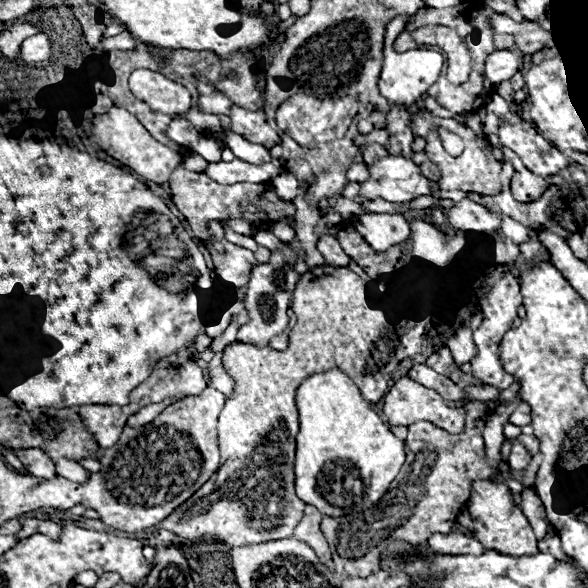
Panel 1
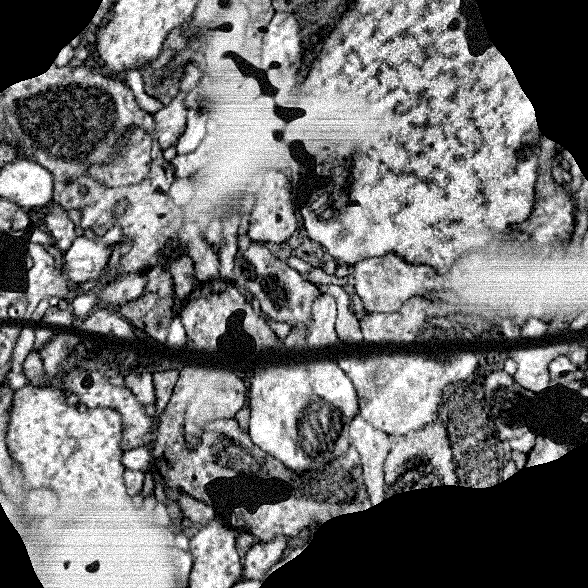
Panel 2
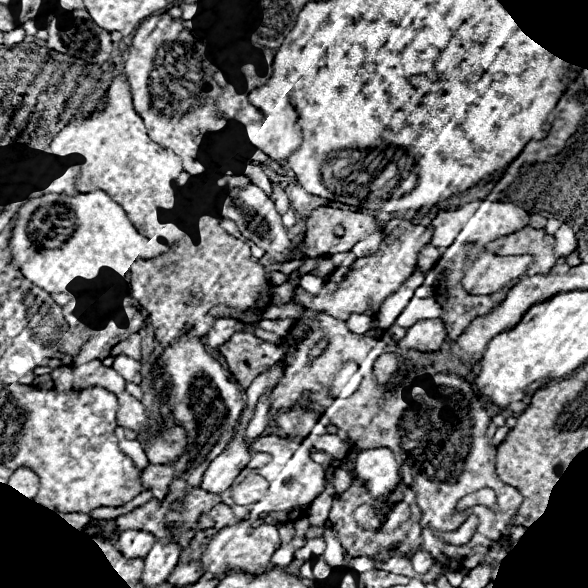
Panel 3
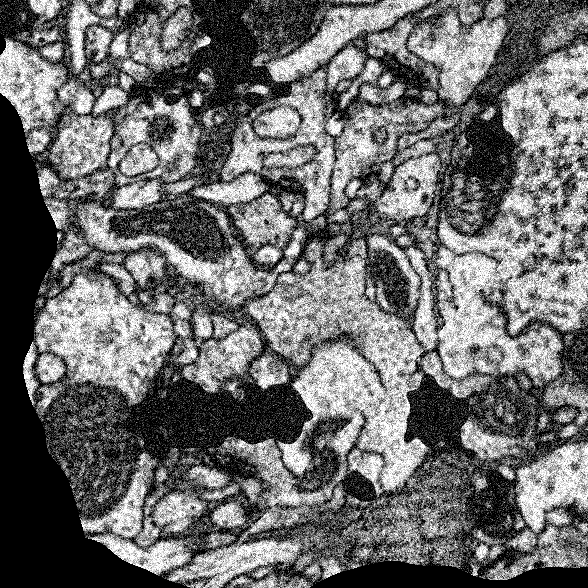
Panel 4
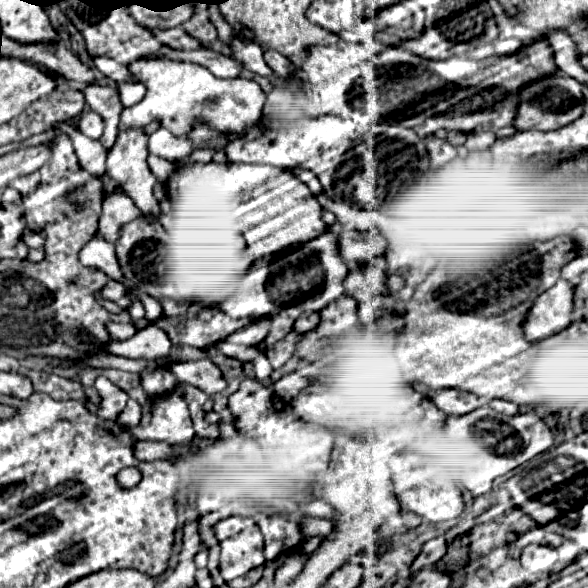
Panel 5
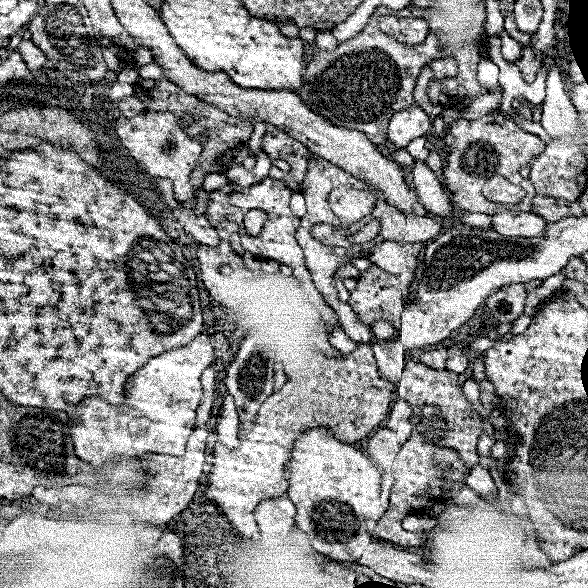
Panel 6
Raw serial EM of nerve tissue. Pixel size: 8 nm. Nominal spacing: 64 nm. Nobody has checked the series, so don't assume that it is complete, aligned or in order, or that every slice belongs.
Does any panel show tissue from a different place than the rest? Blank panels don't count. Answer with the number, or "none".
5

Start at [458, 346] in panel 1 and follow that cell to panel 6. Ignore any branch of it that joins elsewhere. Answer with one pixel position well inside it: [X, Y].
[457, 363]

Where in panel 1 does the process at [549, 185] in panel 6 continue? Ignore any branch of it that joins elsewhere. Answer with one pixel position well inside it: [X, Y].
[537, 155]

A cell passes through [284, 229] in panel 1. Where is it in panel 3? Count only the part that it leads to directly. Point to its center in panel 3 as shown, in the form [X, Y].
[313, 285]

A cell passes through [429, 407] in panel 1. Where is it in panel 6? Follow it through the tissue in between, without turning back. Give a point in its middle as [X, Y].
[385, 447]

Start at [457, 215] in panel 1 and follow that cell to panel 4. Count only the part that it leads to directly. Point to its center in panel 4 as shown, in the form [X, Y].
[142, 194]

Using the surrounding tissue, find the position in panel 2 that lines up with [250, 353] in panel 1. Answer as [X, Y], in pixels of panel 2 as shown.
[311, 312]

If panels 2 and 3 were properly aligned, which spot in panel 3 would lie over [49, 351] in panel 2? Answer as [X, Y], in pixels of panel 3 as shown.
[177, 462]

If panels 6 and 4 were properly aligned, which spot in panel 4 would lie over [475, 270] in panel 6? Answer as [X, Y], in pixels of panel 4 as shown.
[175, 240]

